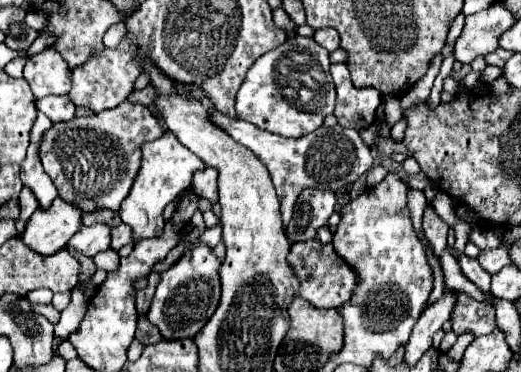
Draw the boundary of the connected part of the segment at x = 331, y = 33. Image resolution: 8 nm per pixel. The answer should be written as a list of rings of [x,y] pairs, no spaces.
[[[320,28],[314,32],[312,36],[322,48],[326,48],[328,52],[334,52],[338,46],[340,46],[340,40],[338,40],[338,32],[334,28]]]

